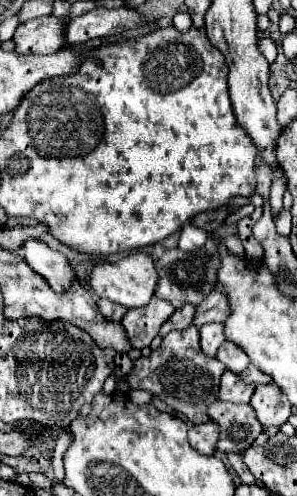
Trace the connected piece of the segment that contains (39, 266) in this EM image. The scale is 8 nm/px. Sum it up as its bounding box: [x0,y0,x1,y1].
[22,239,78,291]

